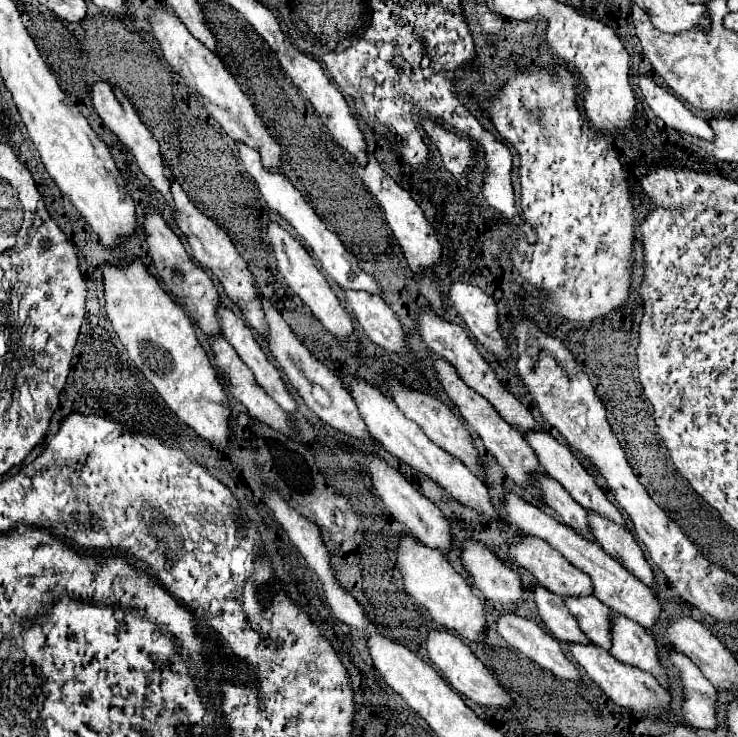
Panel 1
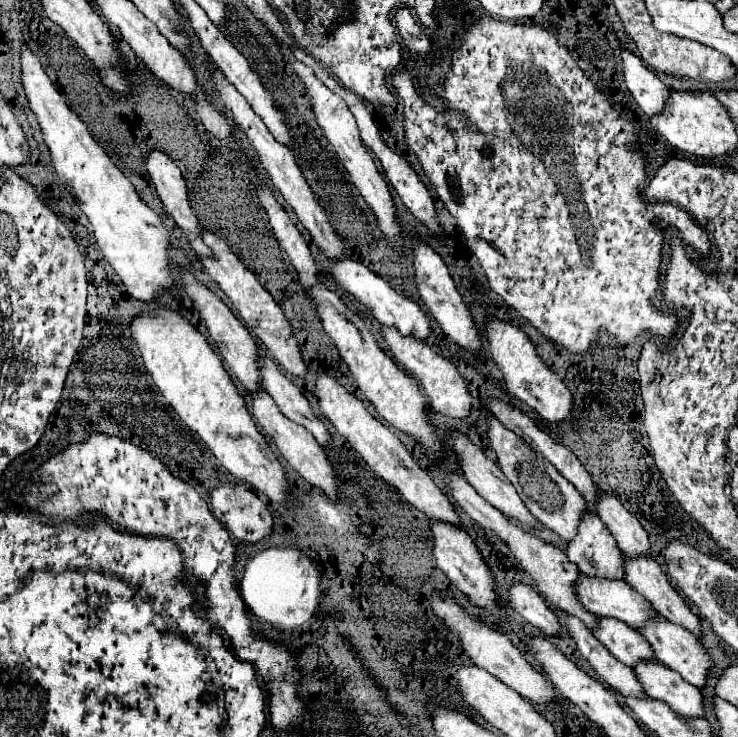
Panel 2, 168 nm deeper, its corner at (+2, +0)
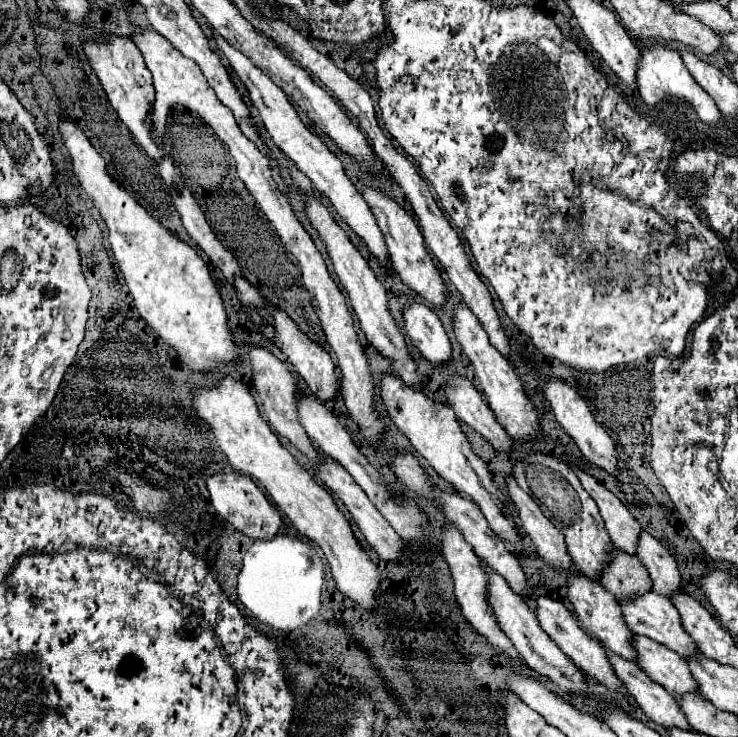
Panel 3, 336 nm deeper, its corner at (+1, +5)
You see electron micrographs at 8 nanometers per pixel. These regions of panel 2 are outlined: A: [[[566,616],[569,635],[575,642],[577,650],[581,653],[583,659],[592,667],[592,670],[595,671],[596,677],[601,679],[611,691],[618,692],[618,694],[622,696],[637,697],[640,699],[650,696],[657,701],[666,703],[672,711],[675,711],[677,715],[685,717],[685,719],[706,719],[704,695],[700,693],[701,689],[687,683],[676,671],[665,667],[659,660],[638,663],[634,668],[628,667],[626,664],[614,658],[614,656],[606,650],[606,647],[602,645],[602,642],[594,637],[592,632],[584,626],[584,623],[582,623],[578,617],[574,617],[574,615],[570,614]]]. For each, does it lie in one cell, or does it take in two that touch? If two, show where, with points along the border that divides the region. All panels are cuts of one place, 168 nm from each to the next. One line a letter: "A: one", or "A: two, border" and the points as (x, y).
A: two, border (633, 668), (633, 672), (641, 687), (649, 695)

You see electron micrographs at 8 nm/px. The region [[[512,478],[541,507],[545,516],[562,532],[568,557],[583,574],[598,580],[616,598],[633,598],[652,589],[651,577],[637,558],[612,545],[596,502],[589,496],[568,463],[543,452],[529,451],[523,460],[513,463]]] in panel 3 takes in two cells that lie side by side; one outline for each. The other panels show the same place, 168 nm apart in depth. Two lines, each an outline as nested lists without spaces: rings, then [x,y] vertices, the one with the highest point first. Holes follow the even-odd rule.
[[[529,451],[523,460],[513,463],[511,473],[517,485],[535,500],[545,516],[562,532],[568,557],[571,557],[576,569],[590,575],[591,579],[598,580],[599,572],[608,562],[608,550],[612,543],[596,502],[581,486],[568,463],[551,454]]]
[[[612,545],[608,562],[599,572],[598,581],[616,598],[633,598],[652,589],[651,577],[637,558]]]

